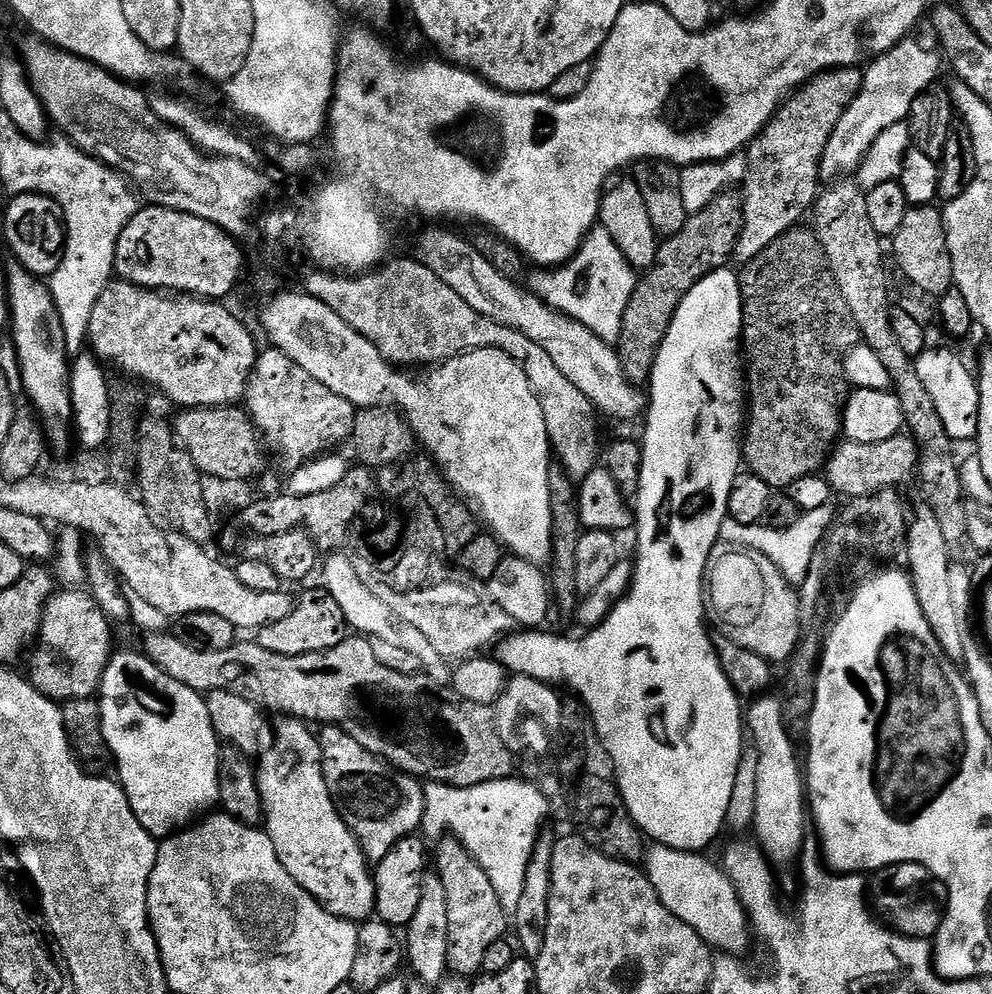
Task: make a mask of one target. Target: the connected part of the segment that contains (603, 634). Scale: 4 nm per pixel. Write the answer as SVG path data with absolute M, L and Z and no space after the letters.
M725 266L718 269L717 272L706 274L706 278L702 278L693 288L688 291L686 298L682 298L682 302L678 306L678 310L674 314L674 318L668 327L666 338L662 342L662 346L656 355L656 361L652 367L652 374L650 377L650 385L652 384L652 396L650 392L650 399L646 404L646 419L644 424L644 440L642 439L642 470L640 471L640 487L634 493L634 533L636 532L636 556L634 555L635 572L632 578L631 588L625 593L623 599L617 601L616 605L610 610L608 617L601 622L600 625L593 627L591 630L585 631L586 634L581 640L571 640L568 636L555 636L552 632L544 632L548 630L516 630L511 634L505 635L503 639L495 645L494 656L499 660L502 667L508 669L512 676L529 676L535 680L540 680L544 684L551 684L553 686L561 686L560 684L569 684L573 688L575 695L578 697L581 704L584 705L589 717L591 727L600 735L600 740L604 743L604 748L608 751L608 756L612 759L612 768L616 771L614 775L614 783L620 790L621 798L626 802L626 810L630 810L630 814L634 818L637 828L644 833L649 841L657 844L664 844L667 848L674 848L682 850L683 852L699 852L703 853L704 848L708 848L716 840L716 835L720 831L725 831L725 820L727 818L727 811L730 805L730 796L734 789L735 774L738 773L738 766L742 758L742 752L746 743L746 716L742 711L742 704L740 708L741 697L738 695L736 688L729 682L726 674L723 672L723 666L719 662L719 654L716 652L716 646L713 637L708 637L708 628L704 625L704 612L706 616L706 573L709 571L708 559L714 550L716 544L721 543L720 531L722 530L722 522L728 519L728 503L730 502L730 486L734 486L734 478L736 473L742 468L742 429L746 424L746 380L742 375L742 333L744 331L744 307L742 306L742 294L740 293L740 277L735 271L731 272L731 267Z

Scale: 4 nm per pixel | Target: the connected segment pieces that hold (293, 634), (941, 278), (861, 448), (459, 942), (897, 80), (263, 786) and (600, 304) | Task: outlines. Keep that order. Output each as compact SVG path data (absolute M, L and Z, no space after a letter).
M317 586L309 592L304 592L295 597L290 614L278 622L270 622L265 628L255 633L254 640L270 650L270 654L286 654L297 656L298 654L314 654L322 650L330 650L330 646L338 646L338 642L347 640L350 635L350 627L331 594L323 587Z
M917 204L909 207L902 226L890 237L890 252L896 255L900 272L920 292L938 298L954 287L954 266L950 258L950 246L946 242L944 214L932 204Z
M901 434L894 438L886 438L886 442L854 442L844 440L833 447L826 465L826 479L828 485L832 487L833 493L844 495L844 498L853 500L862 498L866 494L874 494L878 490L895 488L903 485L903 480L908 480L917 475L920 466L920 450L916 446L911 435Z
M444 838L434 848L434 872L446 886L446 910L450 914L450 938L448 939L448 966L453 973L475 977L482 969L482 958L494 942L505 939L510 920L504 915L502 905L490 886L486 870L467 852L463 842Z
M912 39L901 40L889 52L875 57L863 69L862 90L854 98L854 102L850 102L838 126L832 131L828 145L824 147L824 157L820 160L821 177L844 178L855 173L875 139L895 123L907 121L910 106L914 106L914 98L937 83L936 75L940 72L940 64L942 68L941 53L927 52L918 41Z
M280 718L276 724L276 744L263 749L264 757L256 768L256 785L264 807L263 827L278 854L278 862L330 914L343 920L363 922L376 910L376 882L370 871L370 861L364 856L360 843L352 831L342 822L332 801L330 790L322 770L322 754L317 733L305 721Z
M599 226L588 231L580 248L569 260L554 268L536 270L526 280L527 287L554 310L582 322L586 330L594 330L602 342L619 345L622 334L622 314L636 289L637 269L626 262L622 250L614 246L614 238Z

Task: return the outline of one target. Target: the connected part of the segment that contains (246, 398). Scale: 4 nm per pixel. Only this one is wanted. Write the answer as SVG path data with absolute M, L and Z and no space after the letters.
M265 348L265 352L263 349L257 355L242 400L263 443L280 455L285 469L301 468L309 460L325 455L334 444L343 440L345 443L351 437L358 409L346 398L334 394L334 390L326 390L318 378L310 378L298 362L277 348Z

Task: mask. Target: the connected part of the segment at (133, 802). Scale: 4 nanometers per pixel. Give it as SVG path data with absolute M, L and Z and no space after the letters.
M116 650L100 679L98 703L102 734L108 743L114 768L120 771L118 783L138 822L142 822L151 836L167 838L189 827L201 814L217 807L220 798L218 762L222 741L210 722L208 702L201 693L190 690L190 686L182 686L182 682L174 682L174 678L148 659L143 651Z

